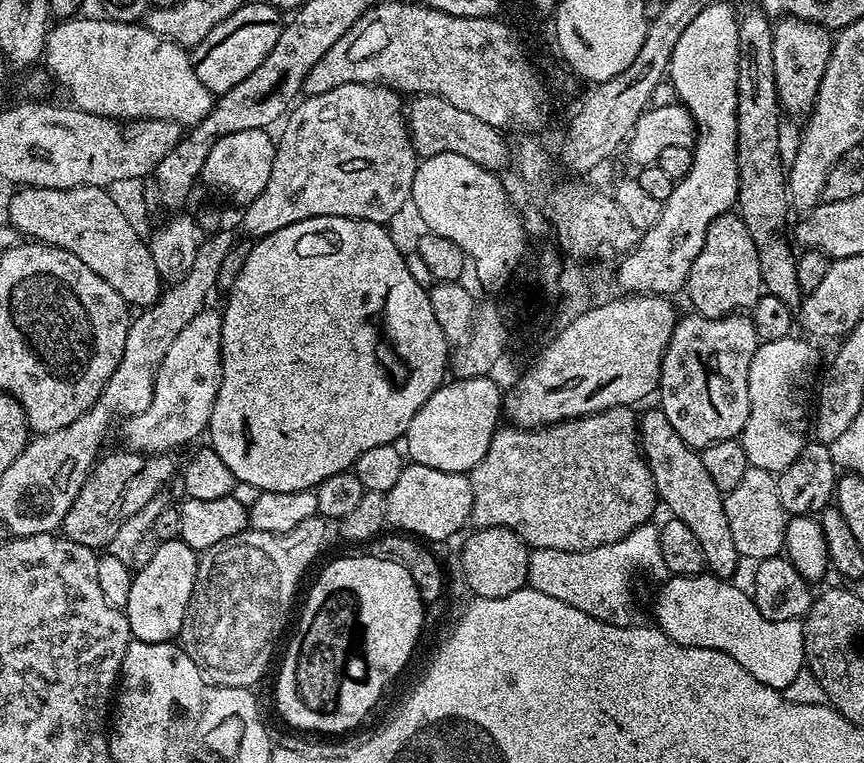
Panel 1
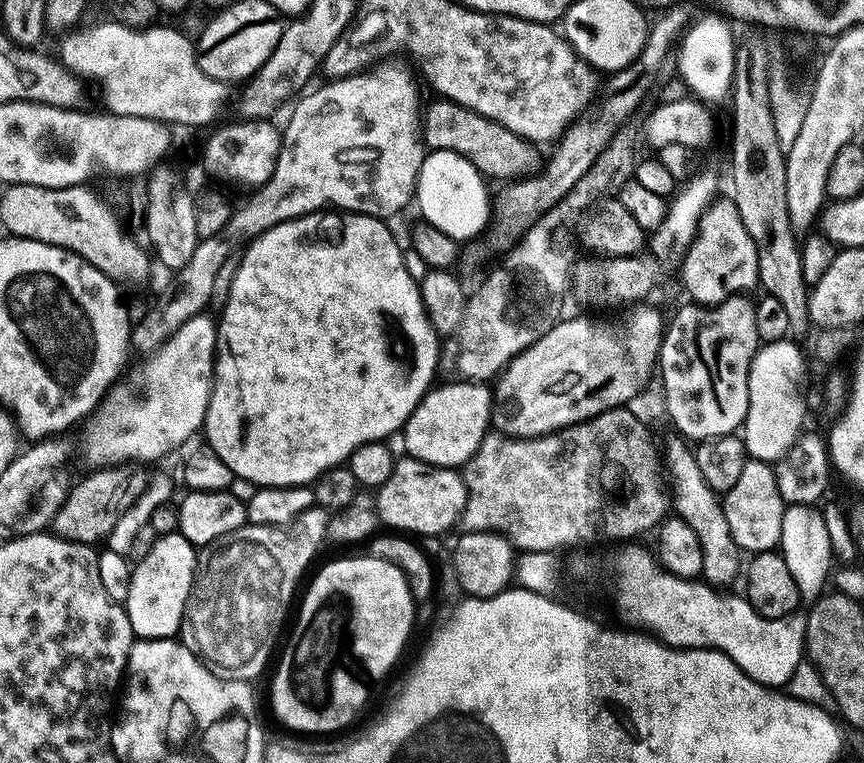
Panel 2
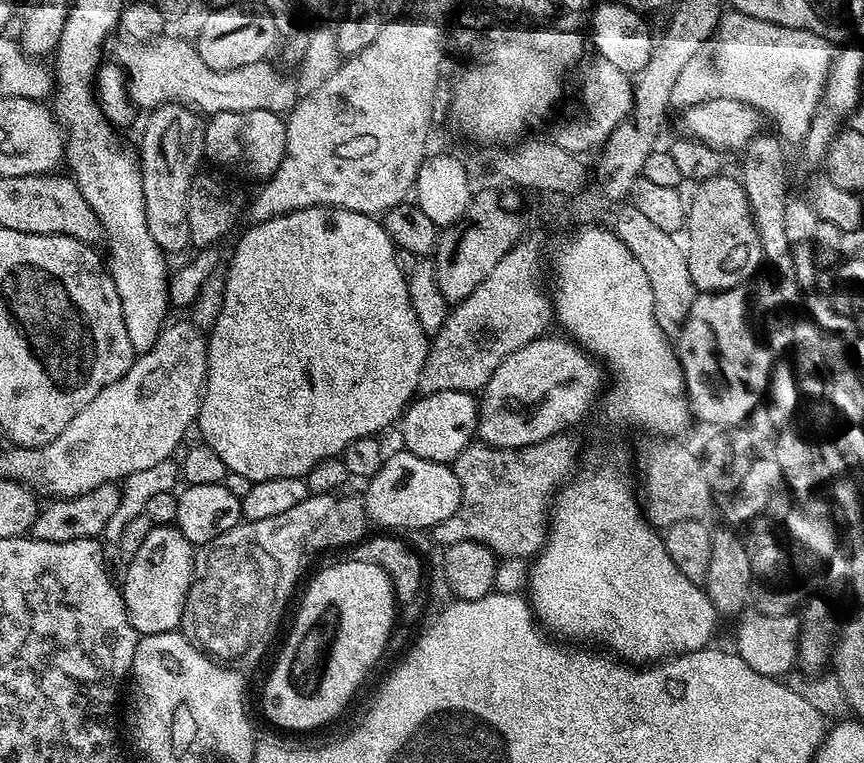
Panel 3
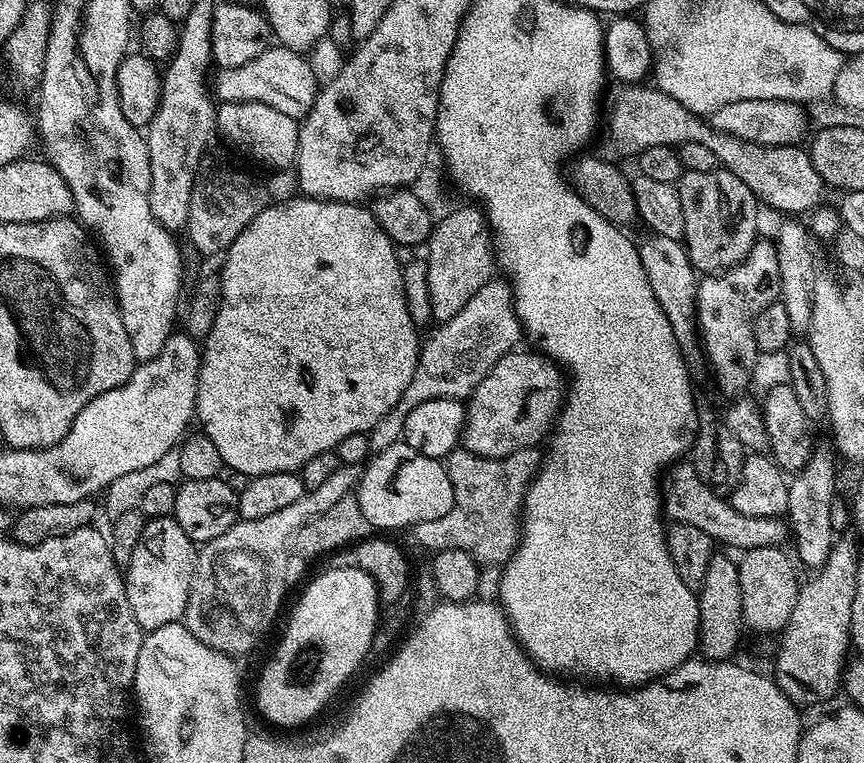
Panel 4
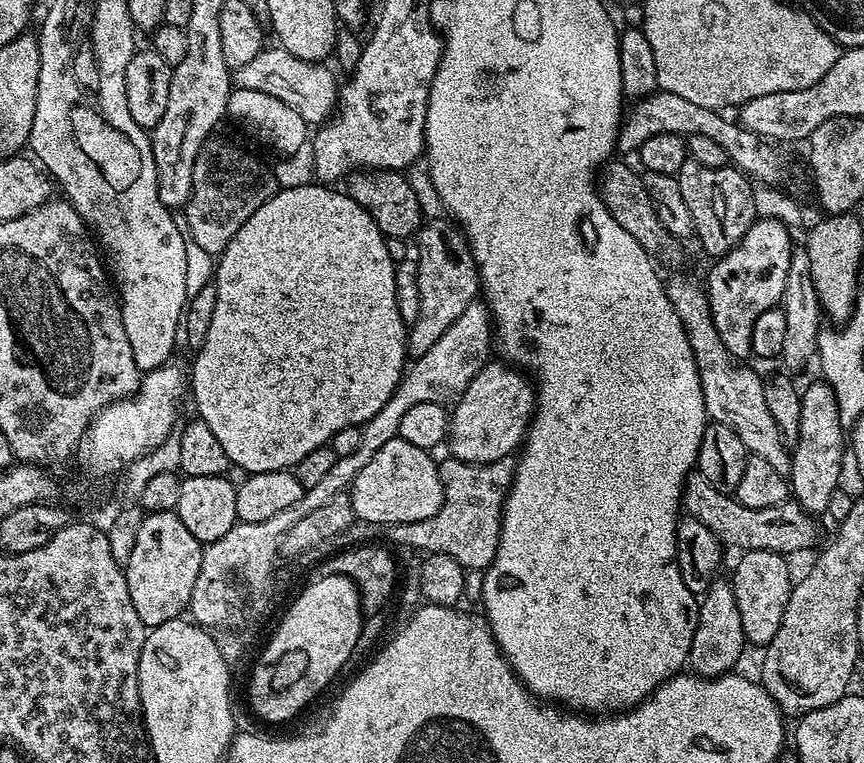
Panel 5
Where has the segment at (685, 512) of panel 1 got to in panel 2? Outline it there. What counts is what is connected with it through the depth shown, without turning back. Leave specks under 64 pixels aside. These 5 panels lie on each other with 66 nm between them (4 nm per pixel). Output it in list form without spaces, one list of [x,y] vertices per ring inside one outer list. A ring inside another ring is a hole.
[[[675,438],[666,448],[666,468],[670,475],[670,490],[675,515],[698,534],[698,542],[702,545],[702,580],[717,590],[724,590],[742,576],[742,549],[734,542],[734,534],[730,534],[730,526],[726,523],[726,514],[721,497],[710,486],[706,486],[706,478],[698,470],[696,453],[683,439]]]

